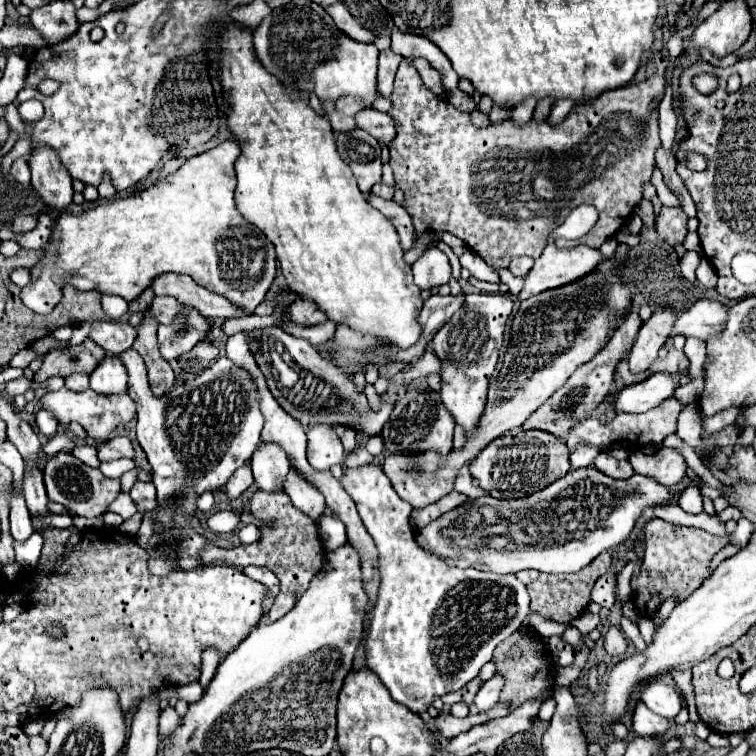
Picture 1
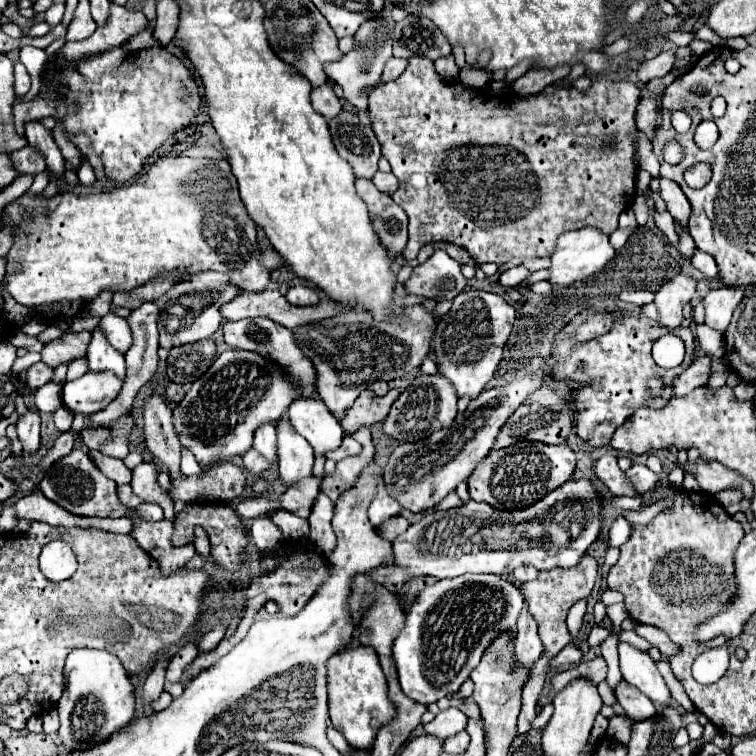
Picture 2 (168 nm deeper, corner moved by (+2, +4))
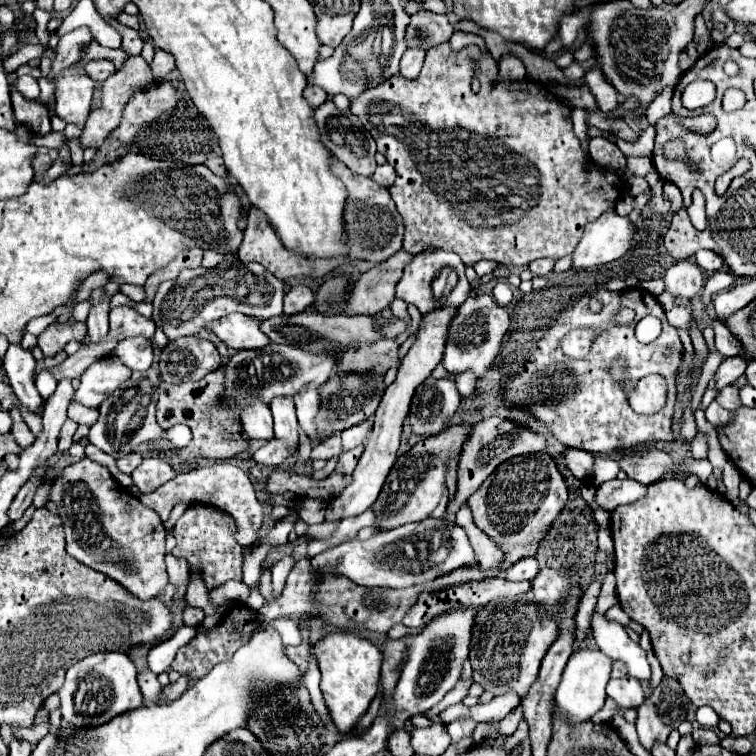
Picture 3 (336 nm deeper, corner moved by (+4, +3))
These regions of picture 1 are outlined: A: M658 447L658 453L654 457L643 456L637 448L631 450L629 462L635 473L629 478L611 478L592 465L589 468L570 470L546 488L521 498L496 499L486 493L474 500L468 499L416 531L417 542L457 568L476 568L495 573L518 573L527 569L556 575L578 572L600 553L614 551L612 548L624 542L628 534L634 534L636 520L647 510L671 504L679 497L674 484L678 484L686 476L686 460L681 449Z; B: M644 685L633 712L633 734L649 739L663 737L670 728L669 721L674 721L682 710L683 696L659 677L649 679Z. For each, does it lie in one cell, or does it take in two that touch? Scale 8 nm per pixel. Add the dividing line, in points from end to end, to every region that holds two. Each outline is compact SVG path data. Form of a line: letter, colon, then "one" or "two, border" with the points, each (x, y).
A: two, border (635, 473), (650, 473), (661, 483), (673, 485)
B: two, border (640, 701), (652, 712), (662, 715), (668, 721)

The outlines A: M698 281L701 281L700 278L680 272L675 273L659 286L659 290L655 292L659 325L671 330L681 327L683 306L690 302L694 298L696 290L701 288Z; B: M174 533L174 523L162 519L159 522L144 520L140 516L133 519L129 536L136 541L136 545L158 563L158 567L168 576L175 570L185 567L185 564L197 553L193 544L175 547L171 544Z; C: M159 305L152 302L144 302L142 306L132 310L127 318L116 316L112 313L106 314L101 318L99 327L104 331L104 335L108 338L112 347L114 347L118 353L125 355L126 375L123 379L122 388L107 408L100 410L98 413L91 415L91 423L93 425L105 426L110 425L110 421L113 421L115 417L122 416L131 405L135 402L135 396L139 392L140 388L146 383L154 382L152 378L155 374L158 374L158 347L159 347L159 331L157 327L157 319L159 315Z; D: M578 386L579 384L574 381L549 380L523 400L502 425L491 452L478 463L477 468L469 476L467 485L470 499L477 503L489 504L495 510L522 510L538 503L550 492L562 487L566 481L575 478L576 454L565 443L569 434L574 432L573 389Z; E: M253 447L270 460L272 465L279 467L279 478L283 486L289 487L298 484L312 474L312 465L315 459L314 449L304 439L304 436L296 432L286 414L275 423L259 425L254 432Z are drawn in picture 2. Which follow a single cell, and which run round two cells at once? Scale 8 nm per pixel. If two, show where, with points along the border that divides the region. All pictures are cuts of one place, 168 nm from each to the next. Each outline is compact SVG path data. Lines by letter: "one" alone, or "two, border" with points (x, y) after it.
A: one
B: one
C: two, border (125, 319), (131, 332), (132, 345), (124, 354)
D: two, border (564, 443), (547, 444), (521, 439), (509, 446), (491, 450)
E: two, border (275, 423), (276, 444), (277, 464)

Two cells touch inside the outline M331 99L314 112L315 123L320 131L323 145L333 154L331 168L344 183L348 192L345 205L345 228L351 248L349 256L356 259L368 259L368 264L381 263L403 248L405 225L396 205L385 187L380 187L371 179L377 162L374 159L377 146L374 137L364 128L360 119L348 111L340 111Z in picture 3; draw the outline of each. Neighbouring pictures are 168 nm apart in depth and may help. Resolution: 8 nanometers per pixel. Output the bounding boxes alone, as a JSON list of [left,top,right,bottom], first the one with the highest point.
[[314,99,377,176],[331,158,405,264]]

